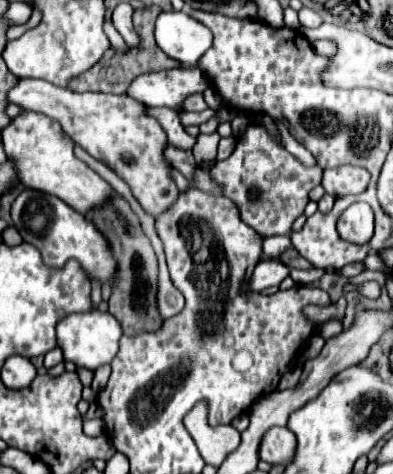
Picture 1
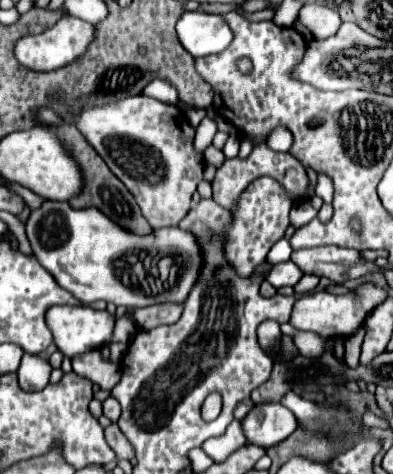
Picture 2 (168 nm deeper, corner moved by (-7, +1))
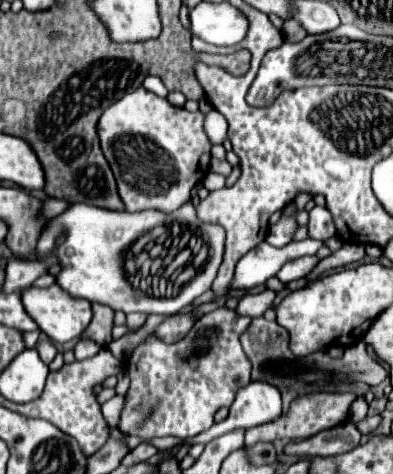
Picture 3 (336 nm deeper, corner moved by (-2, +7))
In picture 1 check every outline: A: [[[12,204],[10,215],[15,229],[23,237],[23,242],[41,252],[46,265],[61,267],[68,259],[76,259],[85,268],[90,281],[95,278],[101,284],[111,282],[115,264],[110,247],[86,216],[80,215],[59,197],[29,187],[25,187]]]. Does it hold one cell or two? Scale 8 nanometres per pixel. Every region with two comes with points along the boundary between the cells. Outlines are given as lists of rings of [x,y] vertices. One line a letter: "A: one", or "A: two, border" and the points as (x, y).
A: one

